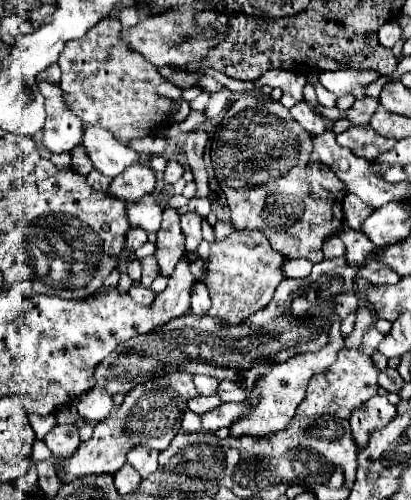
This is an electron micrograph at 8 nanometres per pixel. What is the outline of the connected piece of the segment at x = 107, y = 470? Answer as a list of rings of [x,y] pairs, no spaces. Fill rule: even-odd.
[[[172,373],[164,375],[162,379],[156,377],[136,385],[130,393],[126,393],[124,403],[118,409],[96,423],[92,437],[82,443],[70,459],[56,465],[62,483],[72,483],[82,475],[114,475],[124,465],[126,453],[138,443],[144,443],[156,451],[166,449],[174,435],[182,429],[182,417],[188,411],[188,399],[196,395],[198,391],[190,373]]]

